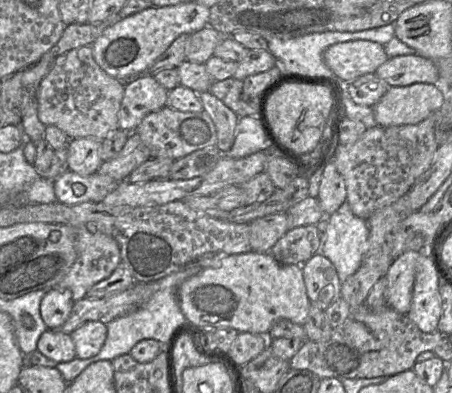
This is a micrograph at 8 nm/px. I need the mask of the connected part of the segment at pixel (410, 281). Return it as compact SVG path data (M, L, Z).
M407 251L396 258L387 274L386 304L400 314L410 309L416 276L416 262L420 251Z

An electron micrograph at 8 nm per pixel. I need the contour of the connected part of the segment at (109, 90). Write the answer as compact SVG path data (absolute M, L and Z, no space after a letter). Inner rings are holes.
M86 45L79 48L72 49L65 54L56 58L53 67L49 73L41 80L36 92L36 99L38 102L38 117L39 120L45 126L54 125L62 130L69 139L91 137L99 141L102 141L110 132L119 129L118 126L118 112L121 106L121 102L124 96L125 82L120 81L110 75L108 75L95 61L93 57L92 45Z

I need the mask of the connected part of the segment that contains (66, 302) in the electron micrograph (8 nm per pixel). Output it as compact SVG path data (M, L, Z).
M52 288L40 303L40 313L48 329L58 329L70 315L74 300L70 290Z

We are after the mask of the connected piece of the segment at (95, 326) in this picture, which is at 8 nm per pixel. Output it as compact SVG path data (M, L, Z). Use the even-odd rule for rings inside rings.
M87 321L70 333L75 345L76 357L86 359L96 356L102 349L107 326L100 321Z

